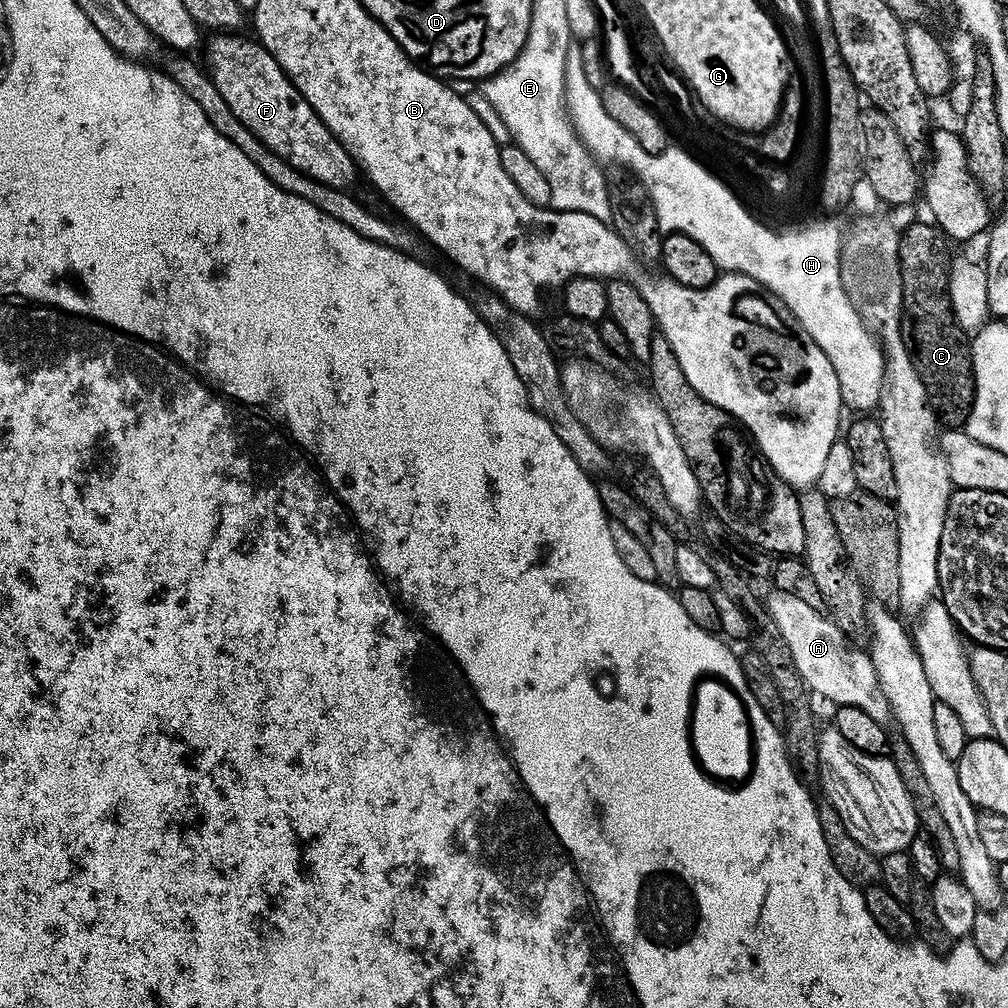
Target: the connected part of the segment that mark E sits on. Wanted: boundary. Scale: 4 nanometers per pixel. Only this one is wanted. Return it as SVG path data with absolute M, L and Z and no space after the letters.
M526 42L520 57L509 68L483 81L484 100L496 111L496 116L508 127L513 136L515 147L526 150L530 159L537 164L538 170L546 174L552 191L552 207L557 212L577 212L590 214L594 218L608 222L612 218L610 194L608 193L609 177L604 176L605 169L601 161L588 151L580 133L572 124L572 115L568 112L568 87L566 86L566 62L570 46L574 42Z

